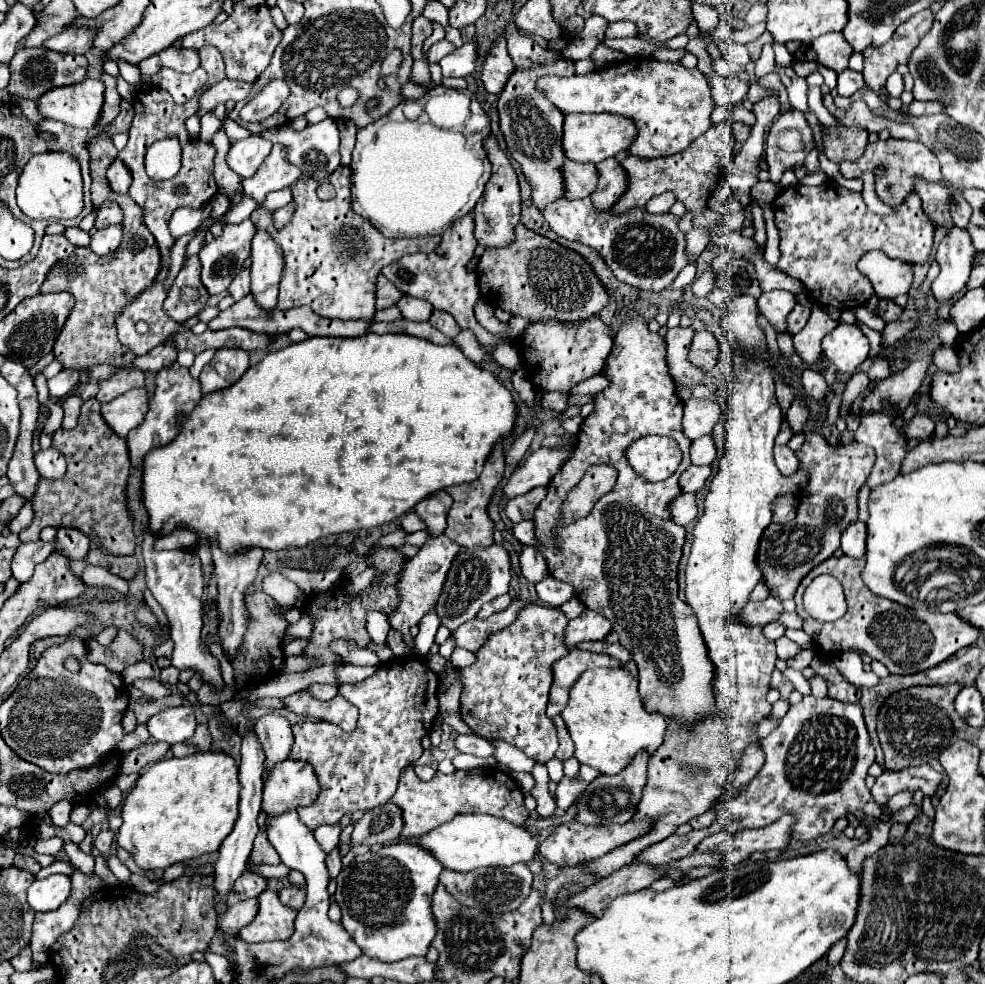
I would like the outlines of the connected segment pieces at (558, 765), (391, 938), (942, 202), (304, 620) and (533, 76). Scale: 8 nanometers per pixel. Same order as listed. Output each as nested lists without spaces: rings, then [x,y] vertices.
[[[553,757],[551,761],[547,761],[545,763],[547,765],[547,769],[549,769],[549,775],[551,775],[551,781],[561,781],[561,777],[563,777],[563,763],[557,759],[557,757]]]
[[[391,843],[375,853],[369,851],[351,861],[337,877],[337,903],[343,913],[343,927],[365,955],[393,963],[407,957],[425,957],[435,935],[431,917],[431,893],[443,865],[431,851],[417,843]]]
[[[915,177],[913,181],[915,181],[915,191],[919,193],[919,197],[923,201],[923,209],[929,213],[935,227],[951,229],[953,221],[949,215],[949,207],[951,207],[949,189],[943,183],[933,183],[923,177]]]
[[[301,611],[301,619],[291,625],[291,635],[293,637],[311,637],[313,621],[315,621],[315,617],[313,617],[311,611],[307,611],[307,613]]]
[[[571,59],[555,61],[551,65],[533,65],[527,71],[517,69],[501,97],[499,97],[499,119],[501,131],[507,141],[507,149],[513,159],[521,165],[523,175],[533,191],[533,203],[543,213],[549,203],[557,203],[565,197],[565,179],[563,179],[563,163],[567,161],[563,151],[563,119],[565,115],[537,89],[537,79],[543,75],[575,75],[575,67]]]

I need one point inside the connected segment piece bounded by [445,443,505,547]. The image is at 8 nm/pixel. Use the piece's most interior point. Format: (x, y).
(467, 523)

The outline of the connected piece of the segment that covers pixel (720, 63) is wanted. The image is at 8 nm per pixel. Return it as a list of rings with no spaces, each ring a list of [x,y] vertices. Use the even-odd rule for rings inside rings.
[[[724,58],[714,60],[712,63],[712,68],[717,74],[721,75],[722,77],[740,75],[744,70],[743,67],[732,65],[732,63],[725,61]]]

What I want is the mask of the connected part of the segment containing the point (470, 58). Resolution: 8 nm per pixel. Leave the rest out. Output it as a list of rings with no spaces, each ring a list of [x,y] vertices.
[[[469,41],[463,47],[455,49],[451,55],[443,57],[439,63],[443,69],[445,77],[467,77],[475,73],[475,63],[477,63],[477,41]]]

